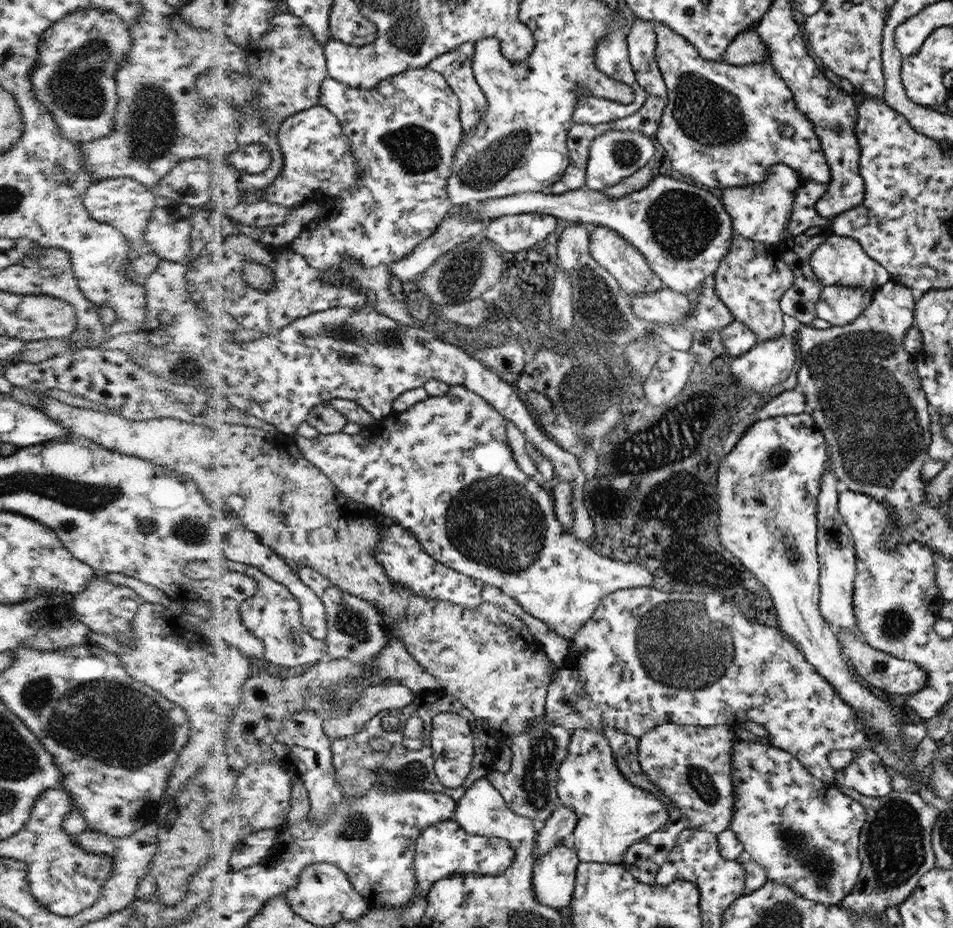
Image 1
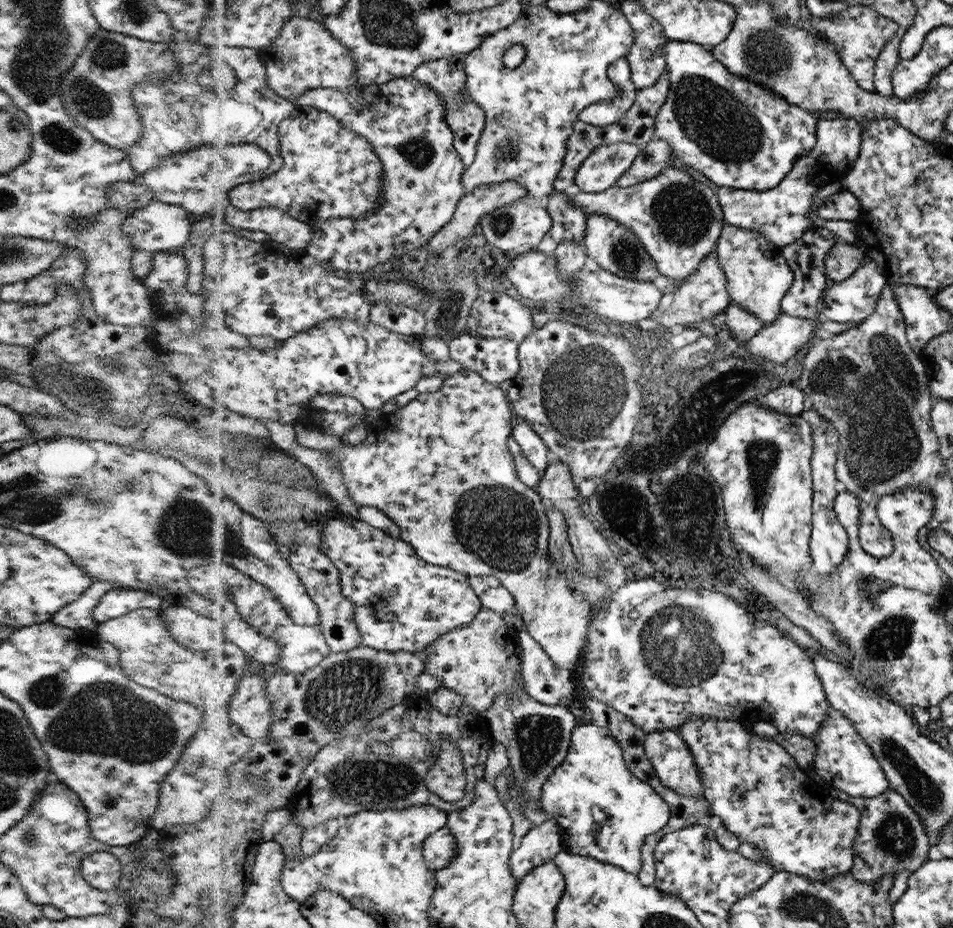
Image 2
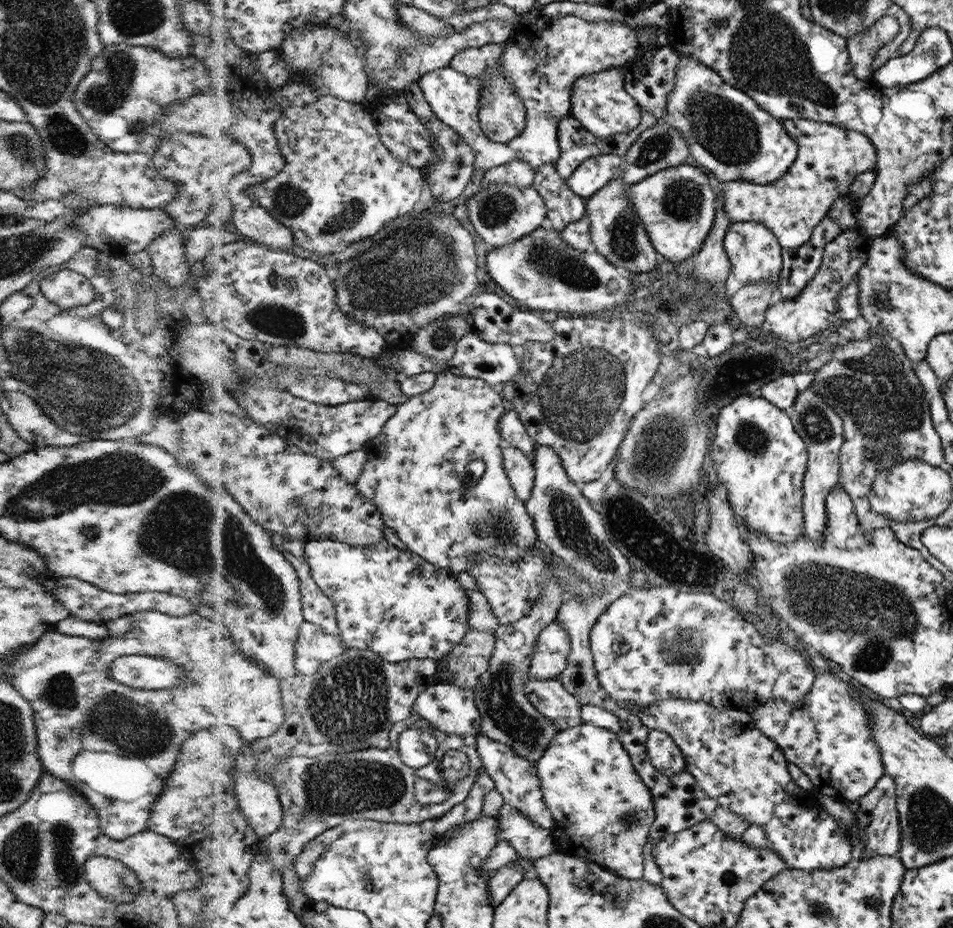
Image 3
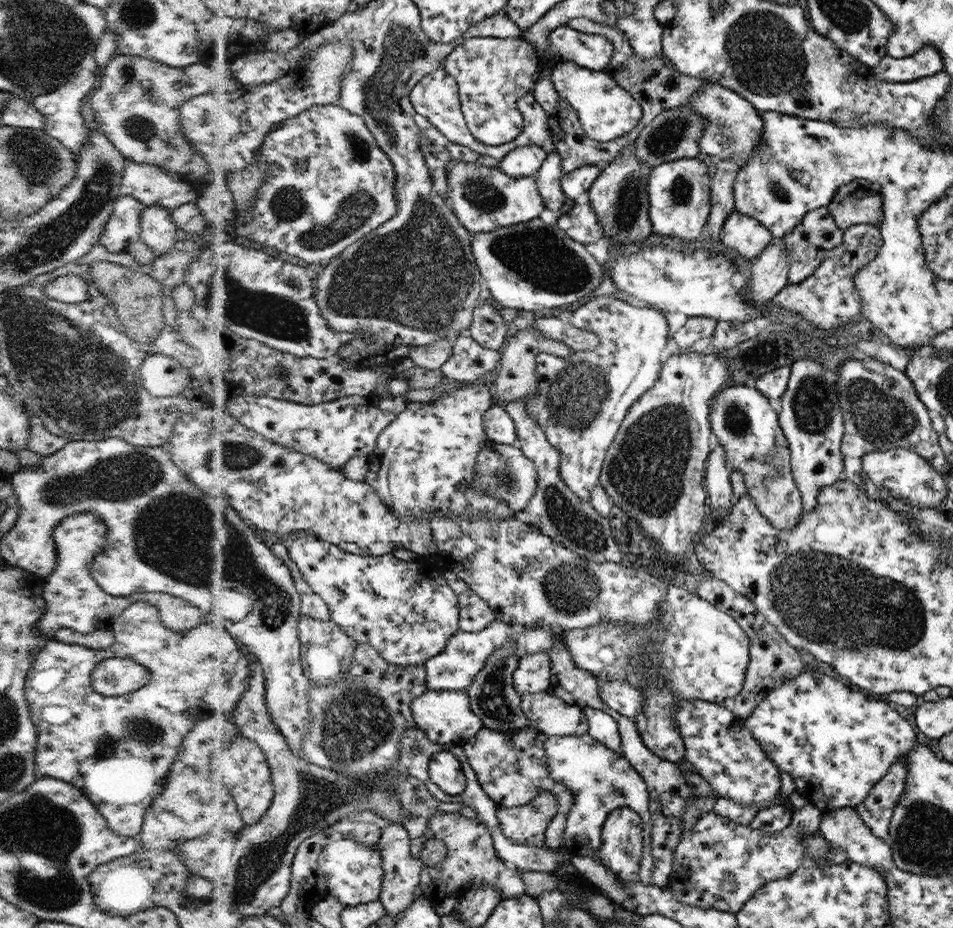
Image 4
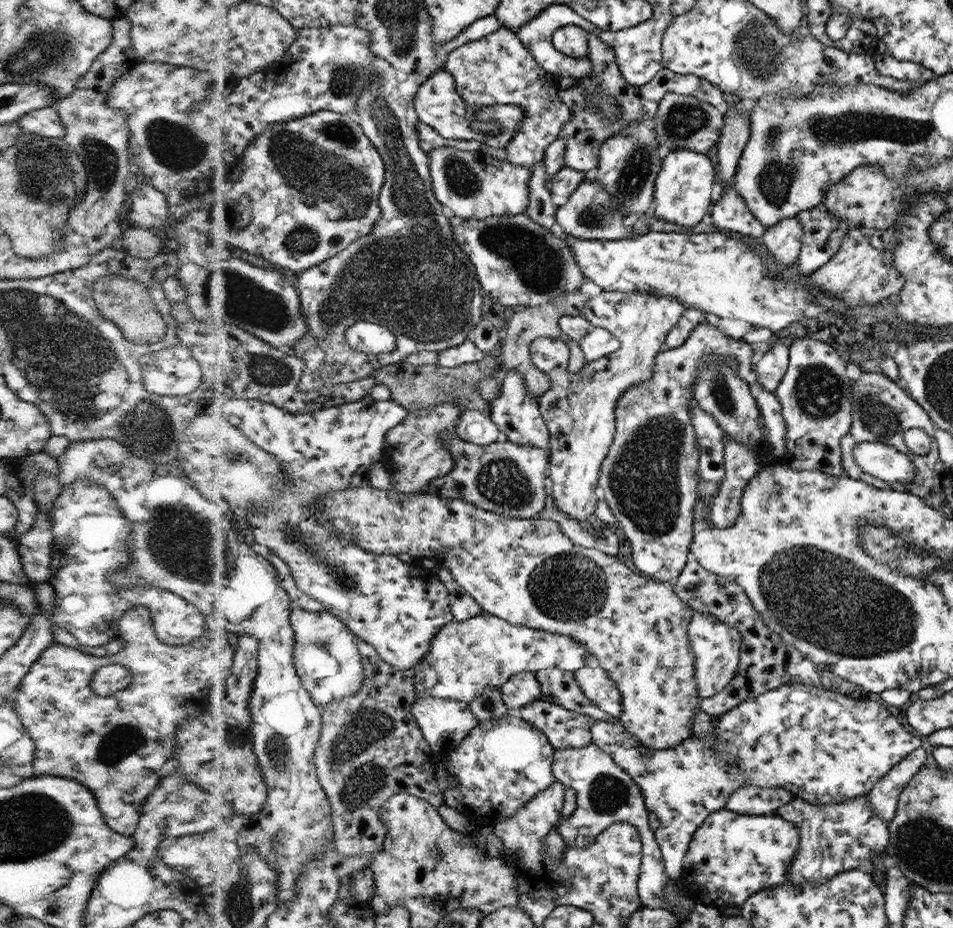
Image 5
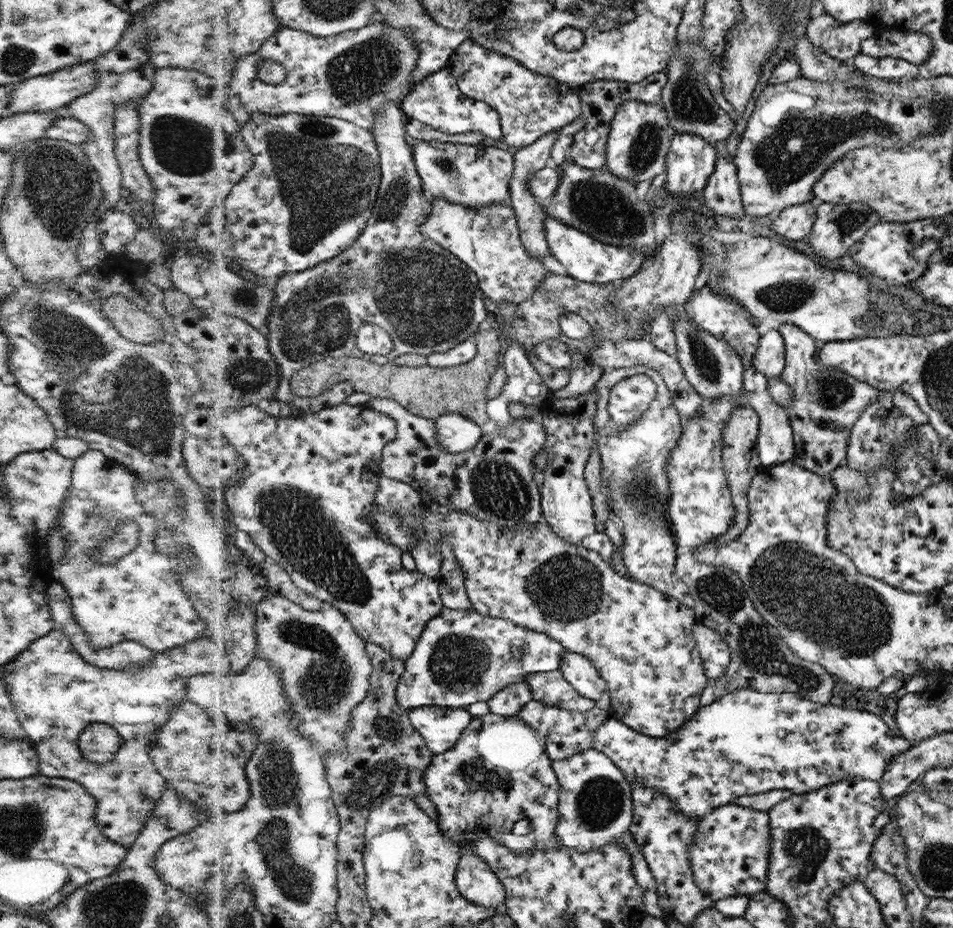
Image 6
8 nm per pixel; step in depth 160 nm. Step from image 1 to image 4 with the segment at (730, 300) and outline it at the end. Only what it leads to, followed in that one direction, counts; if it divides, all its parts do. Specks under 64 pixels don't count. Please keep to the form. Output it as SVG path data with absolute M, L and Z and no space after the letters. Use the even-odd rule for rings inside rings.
M733 209L721 225L719 239L743 258L754 260L772 242L772 234L754 218Z

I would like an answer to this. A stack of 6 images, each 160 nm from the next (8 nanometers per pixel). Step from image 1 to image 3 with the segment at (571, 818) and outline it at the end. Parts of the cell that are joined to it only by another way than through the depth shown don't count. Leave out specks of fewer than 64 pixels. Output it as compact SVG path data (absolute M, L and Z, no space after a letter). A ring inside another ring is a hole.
M517 856L517 862L513 865L500 867L491 873L486 884L486 892L491 896L491 903L495 906L499 905L511 889L531 870L533 870L532 861Z

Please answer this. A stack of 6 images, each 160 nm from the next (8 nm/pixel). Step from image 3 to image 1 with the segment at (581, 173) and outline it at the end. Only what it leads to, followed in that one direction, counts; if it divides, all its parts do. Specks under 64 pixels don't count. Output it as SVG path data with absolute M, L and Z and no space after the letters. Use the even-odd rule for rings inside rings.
M607 131L593 139L588 148L584 188L601 191L627 178L653 158L655 147L645 134L631 131Z

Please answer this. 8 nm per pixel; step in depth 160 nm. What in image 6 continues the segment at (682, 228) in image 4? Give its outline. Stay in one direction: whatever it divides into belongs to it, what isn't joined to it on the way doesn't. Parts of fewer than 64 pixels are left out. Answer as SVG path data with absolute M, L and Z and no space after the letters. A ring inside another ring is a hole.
M675 133L672 136L672 143L668 146L668 154L665 157L665 168L662 176L664 188L667 190L667 197L673 196L675 200L692 198L692 192L699 192L705 188L708 176L715 170L715 150L713 143L695 136L695 134Z

